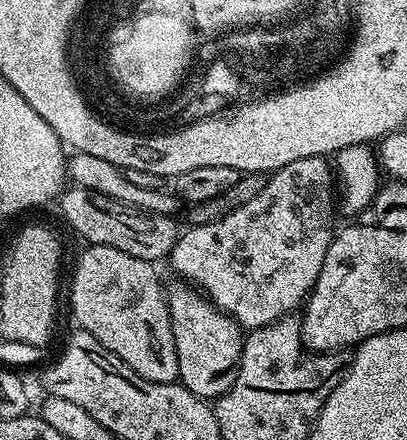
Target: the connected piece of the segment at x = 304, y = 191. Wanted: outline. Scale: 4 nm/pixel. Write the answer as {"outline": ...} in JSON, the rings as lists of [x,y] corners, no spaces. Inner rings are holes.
{"outline":[[[326,156],[306,157],[282,165],[267,177],[265,187],[261,187],[245,207],[237,207],[237,211],[225,215],[225,219],[184,228],[184,233],[182,230],[176,236],[175,246],[169,254],[174,276],[198,286],[221,312],[235,318],[235,322],[247,331],[294,314],[315,286],[317,275],[321,275],[325,251],[329,251],[329,243],[336,232],[336,193],[333,165]]]}

